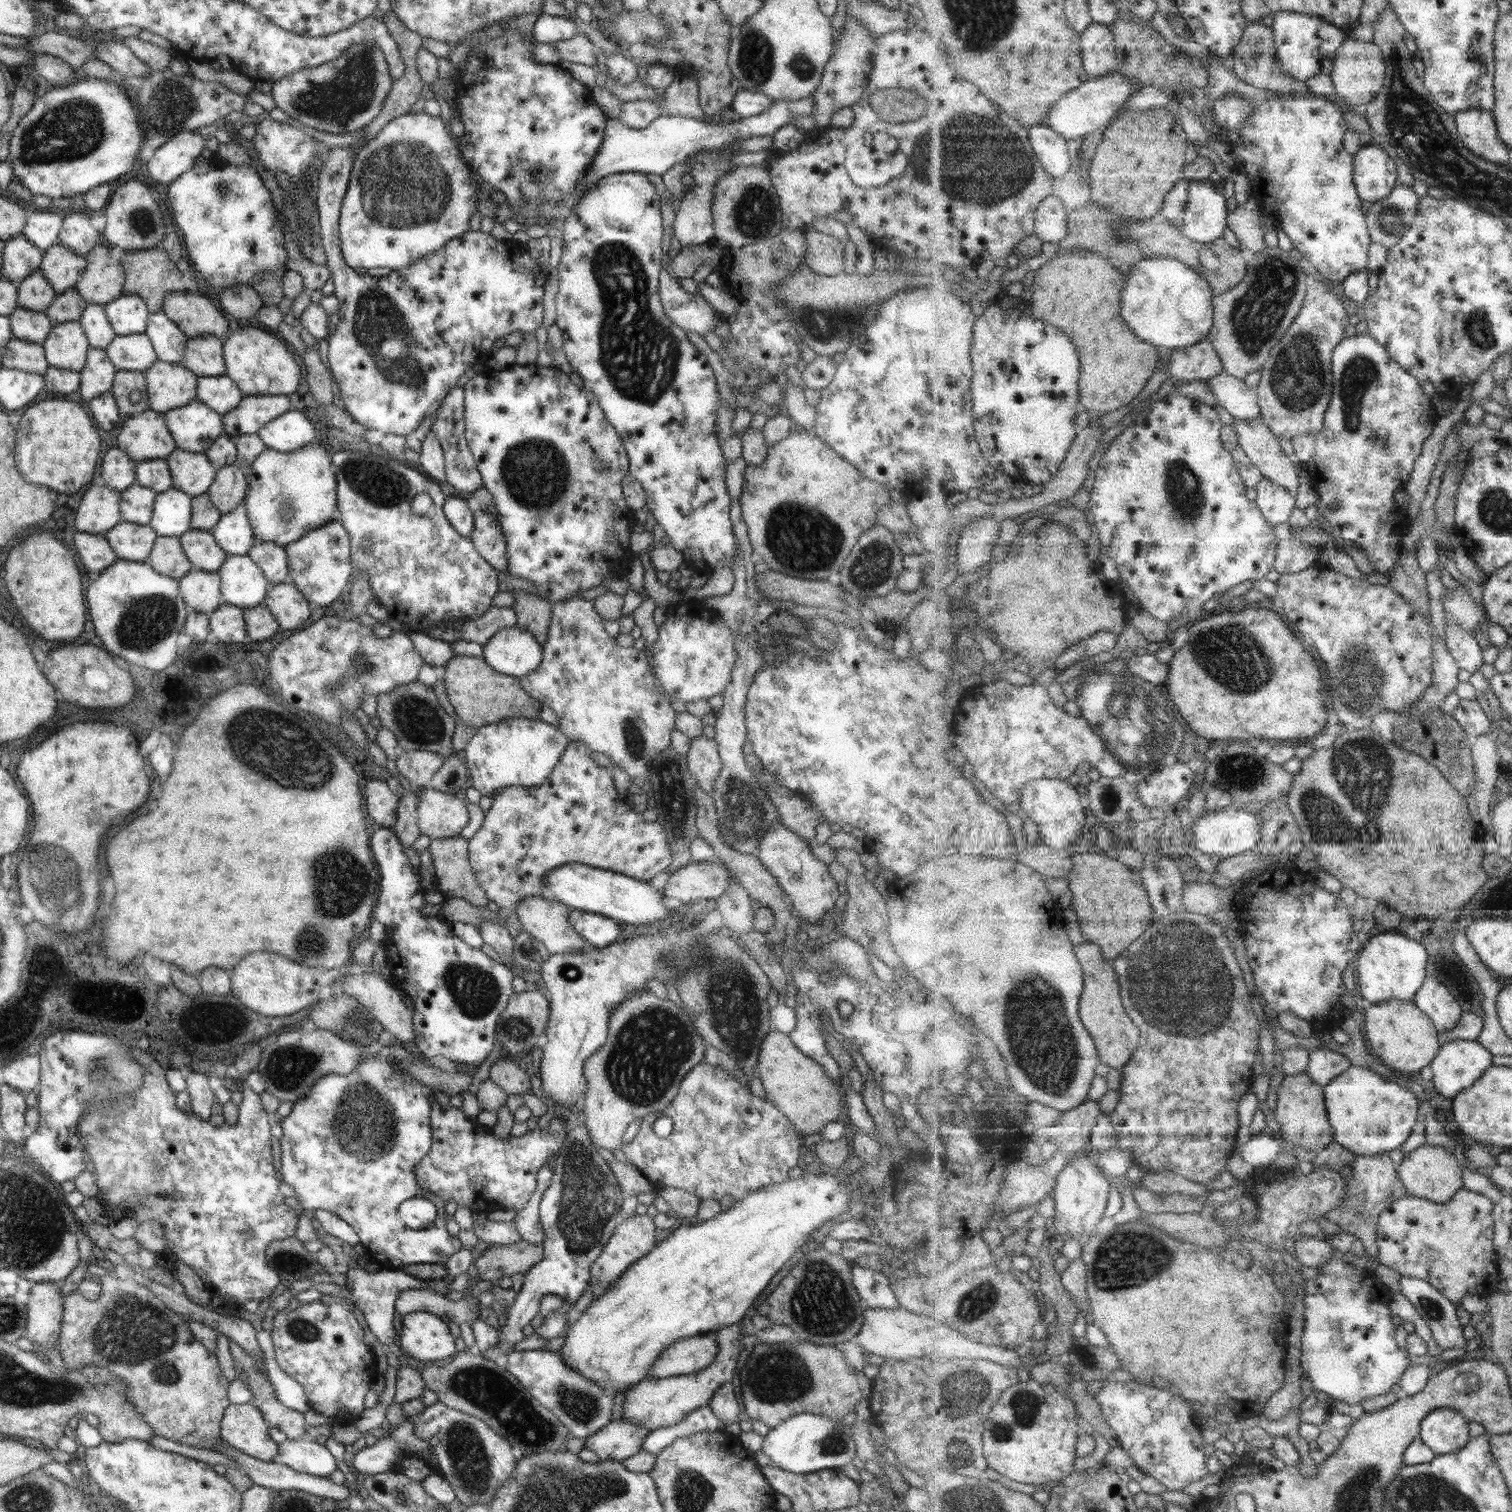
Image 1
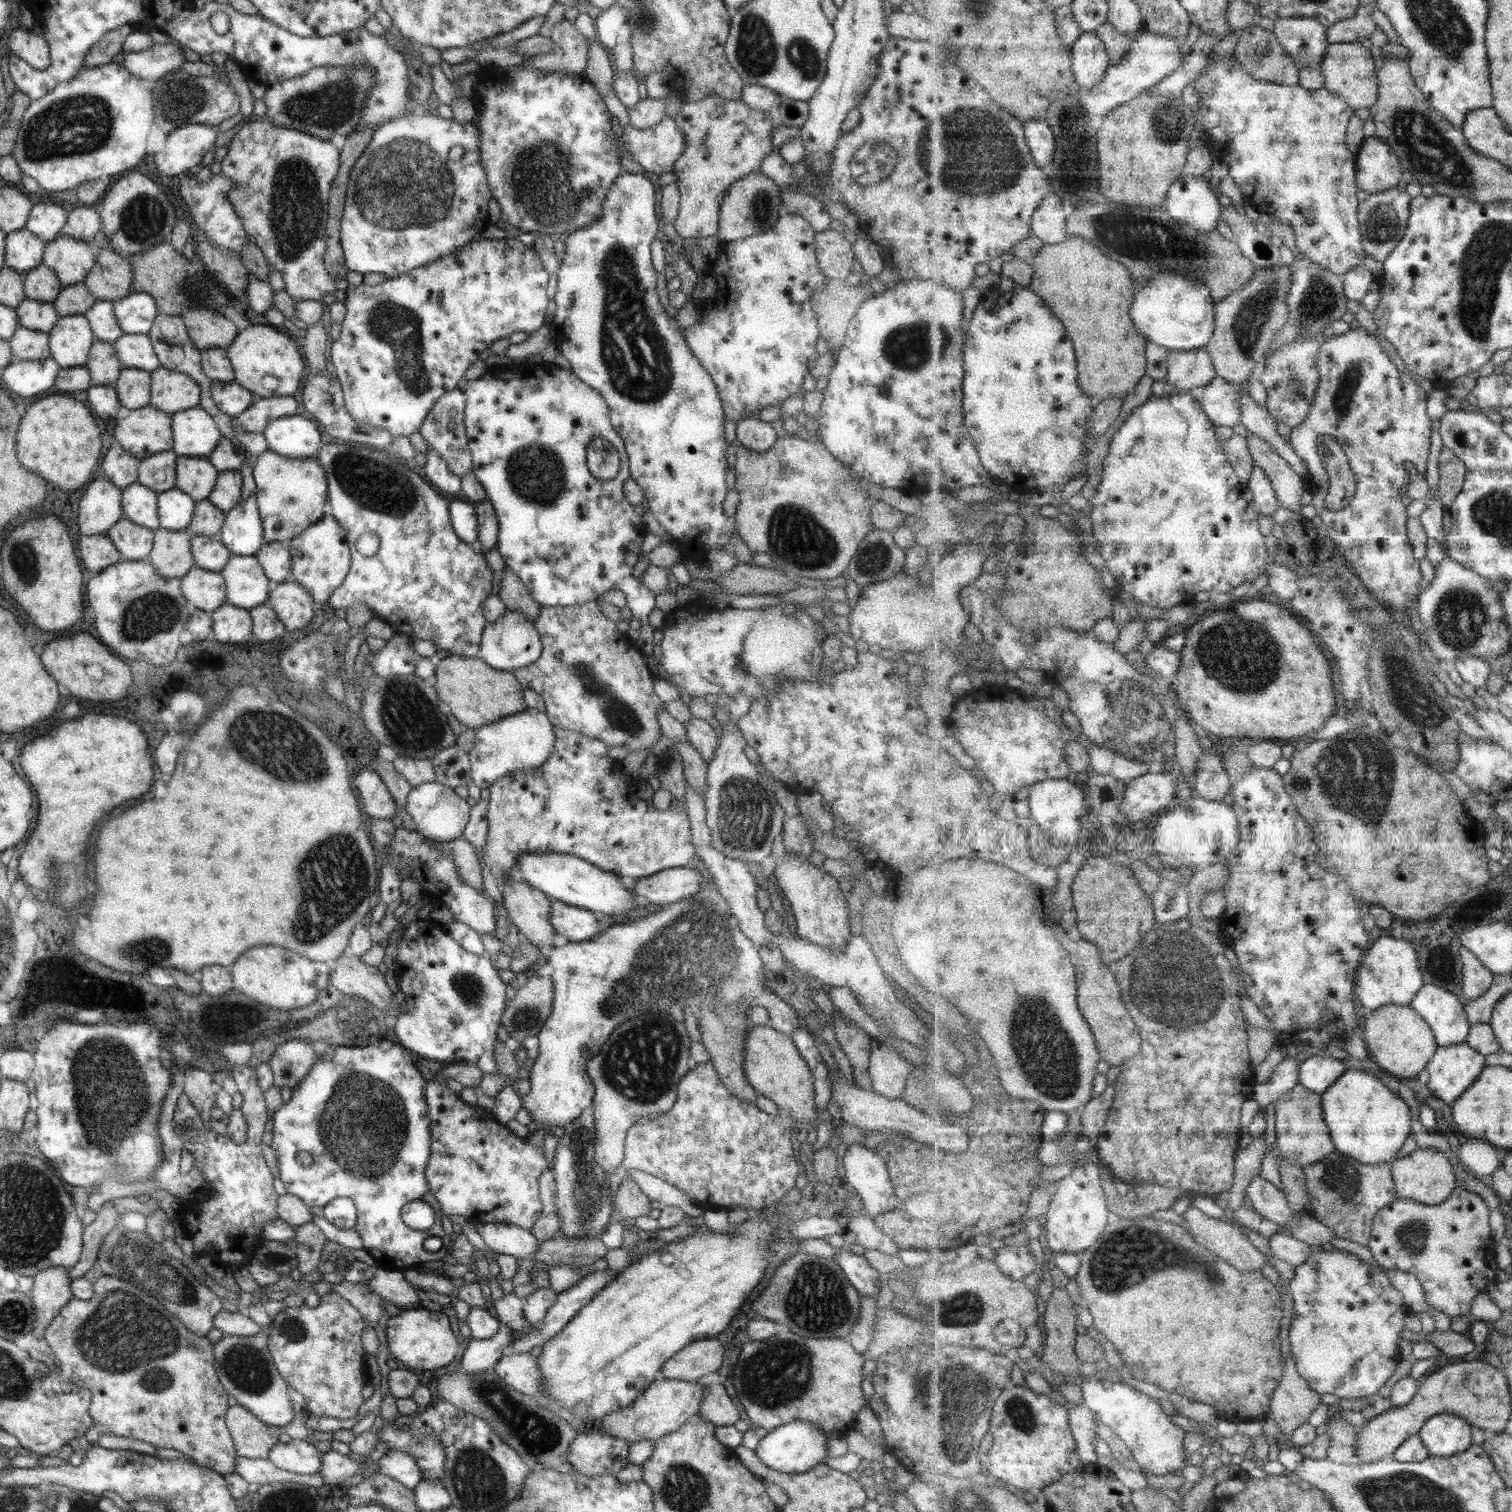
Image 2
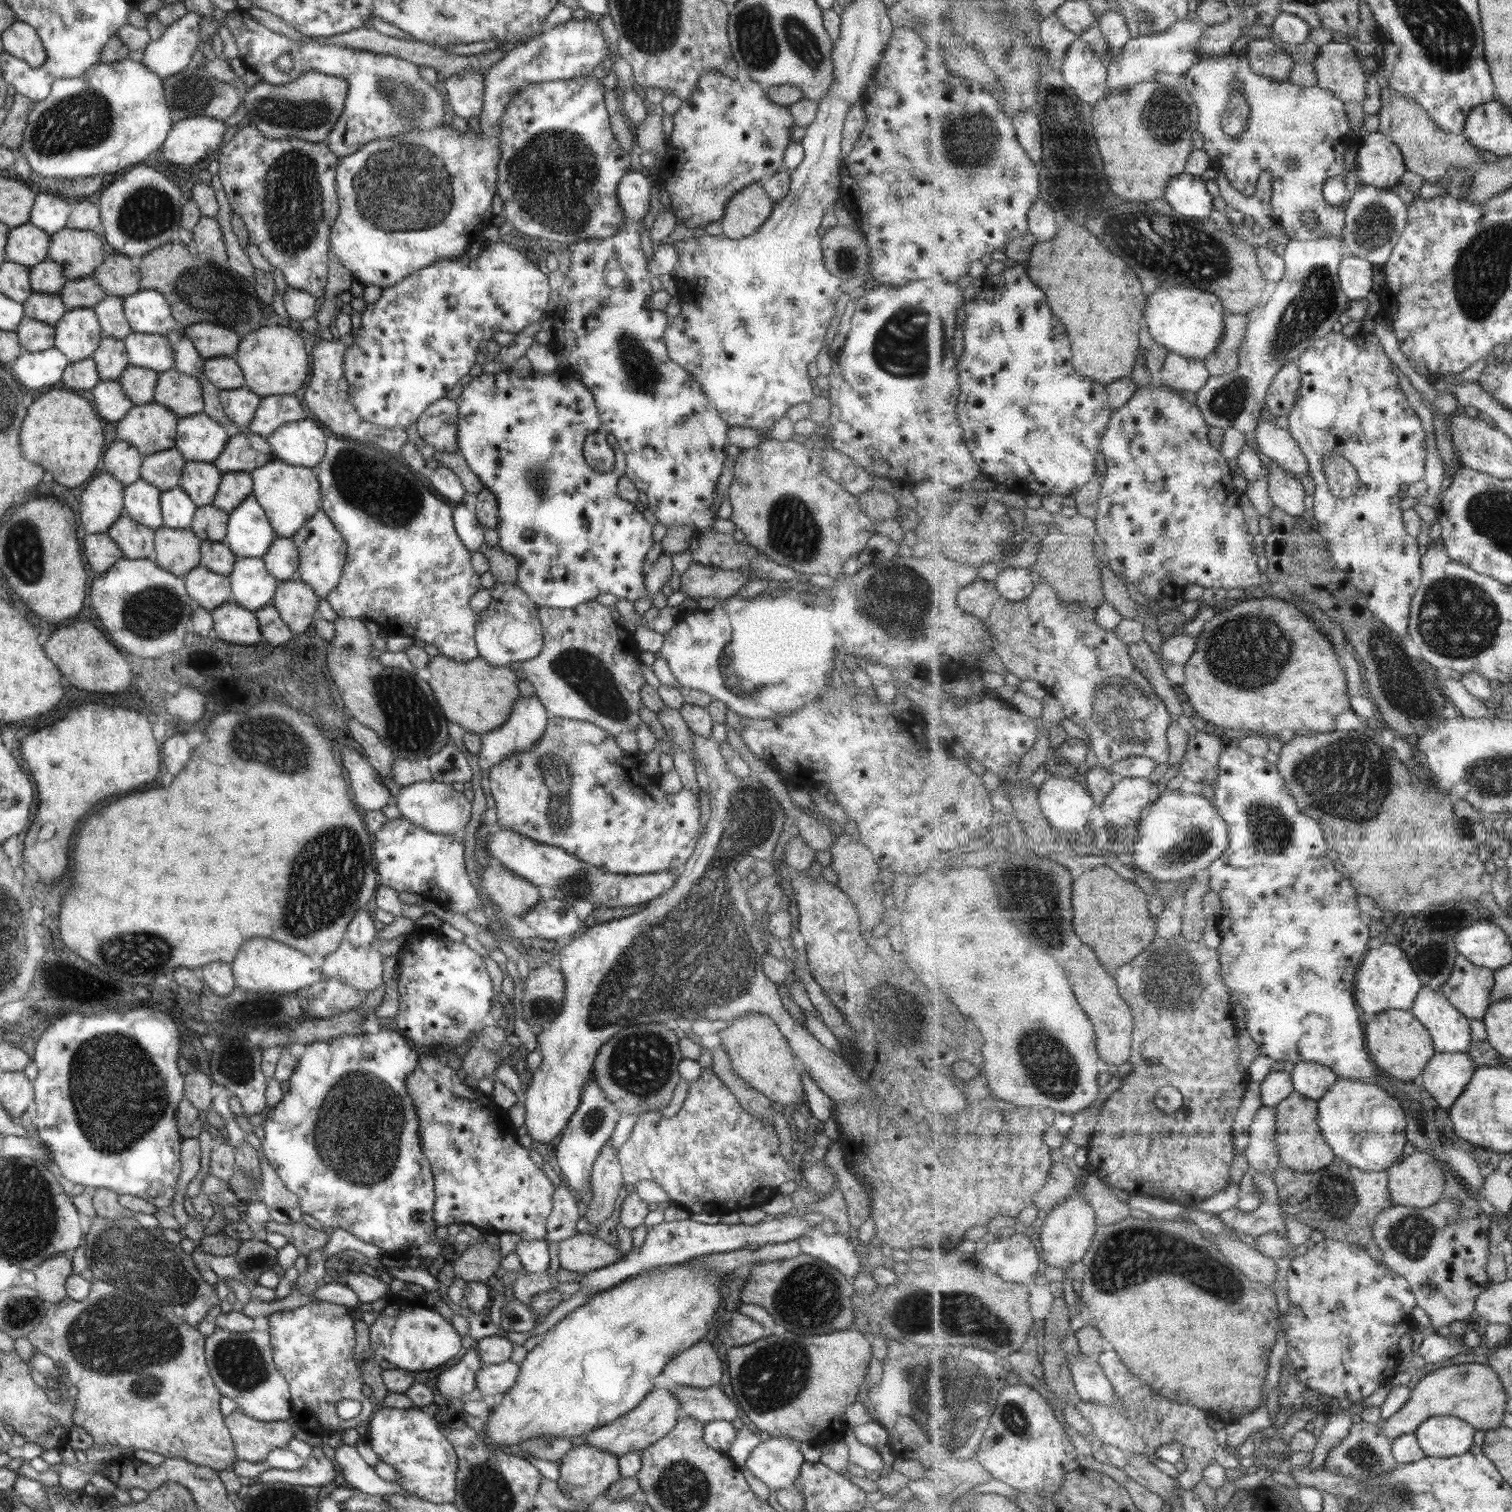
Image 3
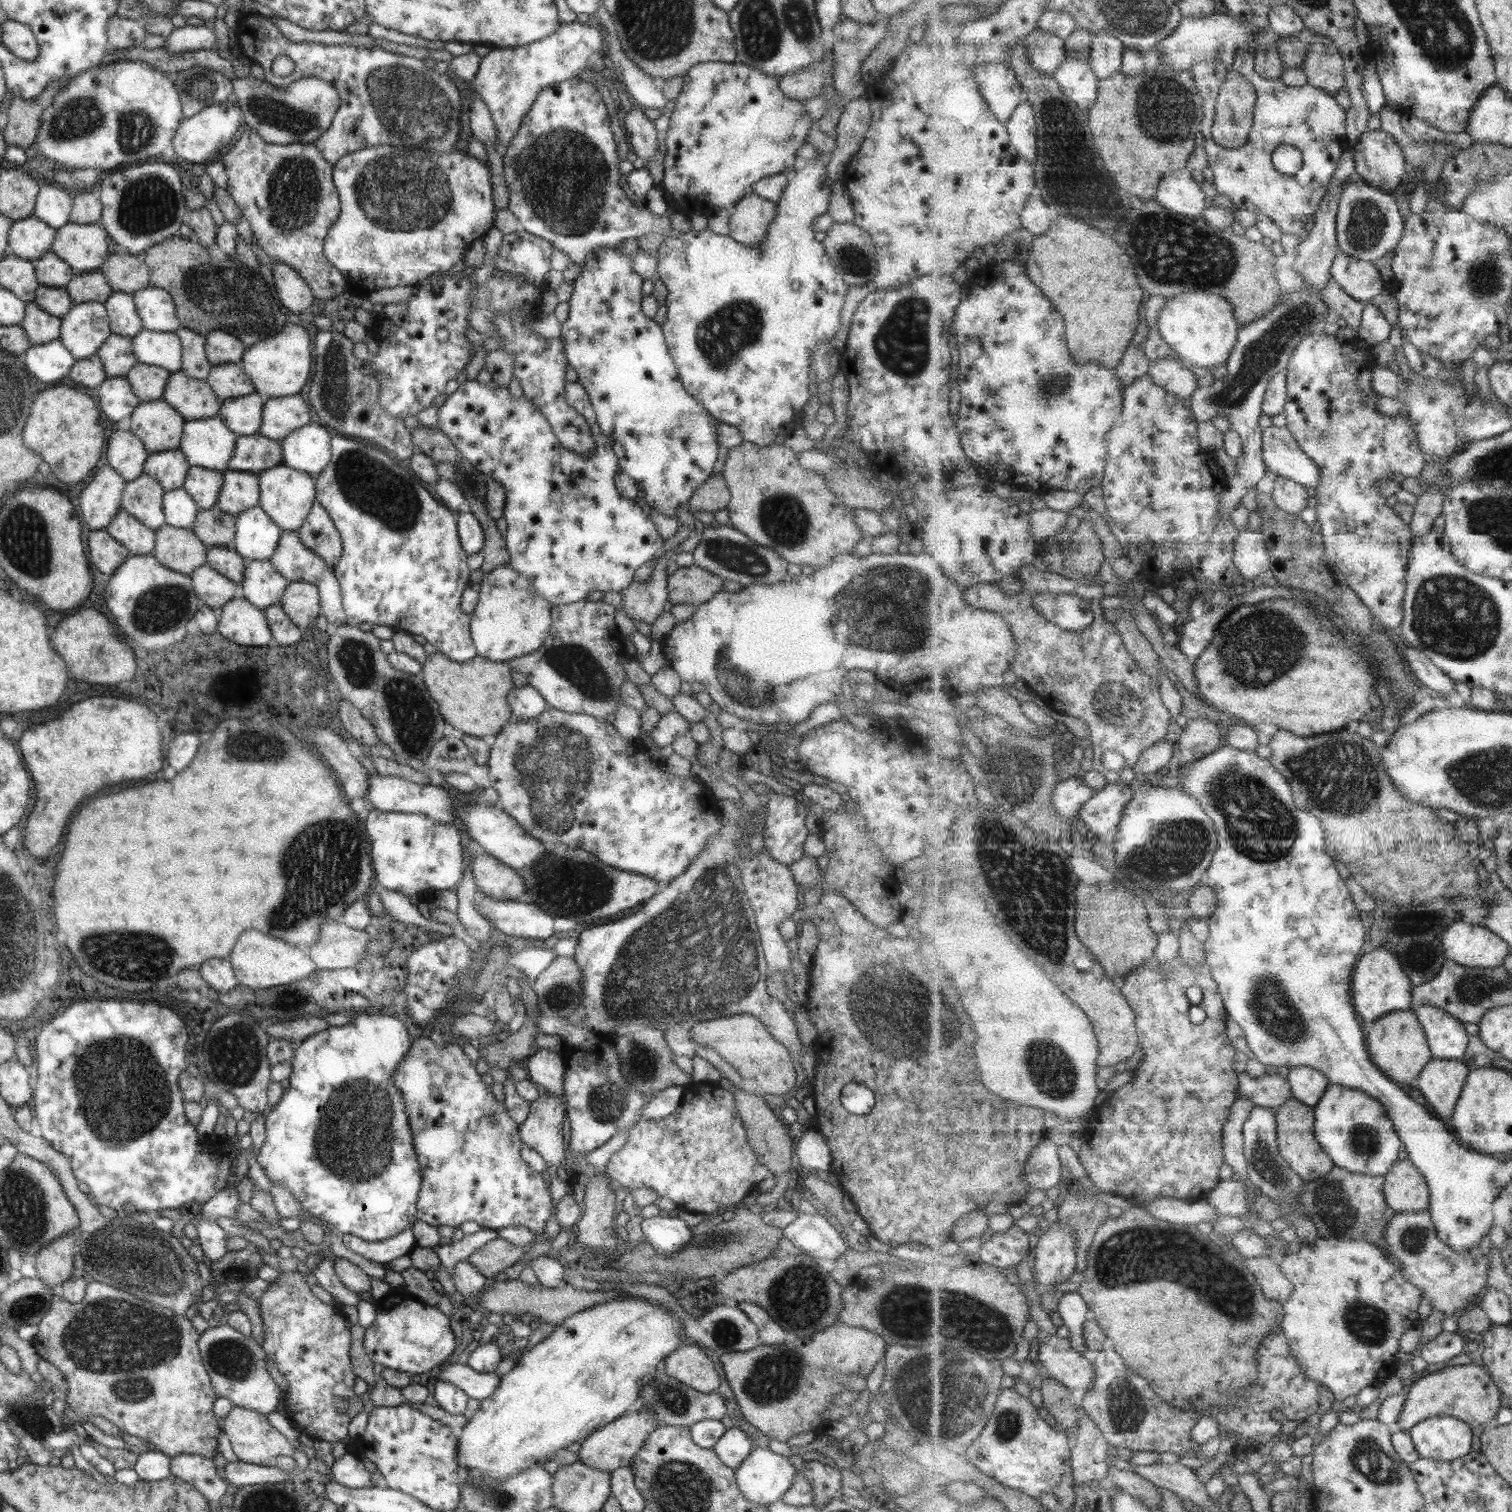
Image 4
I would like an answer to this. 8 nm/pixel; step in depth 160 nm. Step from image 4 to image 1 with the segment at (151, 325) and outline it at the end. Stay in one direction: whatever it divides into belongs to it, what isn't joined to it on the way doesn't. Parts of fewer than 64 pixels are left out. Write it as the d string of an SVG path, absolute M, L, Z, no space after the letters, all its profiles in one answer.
M119 295L104 305L105 316L117 336L141 334L148 321L144 300L137 295Z

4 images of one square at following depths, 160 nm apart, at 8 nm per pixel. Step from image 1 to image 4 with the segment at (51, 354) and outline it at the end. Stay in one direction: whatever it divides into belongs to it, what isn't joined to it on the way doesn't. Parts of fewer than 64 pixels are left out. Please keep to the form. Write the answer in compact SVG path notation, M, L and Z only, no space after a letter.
M82 302L73 304L69 312L60 318L58 339L73 358L81 360L95 355L97 349L111 333L105 307L100 302Z

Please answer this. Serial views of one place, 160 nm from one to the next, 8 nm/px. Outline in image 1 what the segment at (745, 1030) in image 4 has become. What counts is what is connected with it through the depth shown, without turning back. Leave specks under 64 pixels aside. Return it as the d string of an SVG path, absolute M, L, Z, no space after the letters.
M772 1030L765 1035L757 1056L754 1072L761 1081L766 1100L783 1113L787 1120L798 1130L799 1136L815 1134L832 1120L835 1124L845 1120L841 1103L844 1100L843 1089L835 1087L821 1066L812 1062L795 1048L787 1034Z

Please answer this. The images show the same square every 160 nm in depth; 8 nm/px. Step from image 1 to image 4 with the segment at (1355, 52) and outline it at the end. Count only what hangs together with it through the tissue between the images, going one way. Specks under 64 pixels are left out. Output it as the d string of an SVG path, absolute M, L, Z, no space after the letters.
M1313 43L1309 47L1307 60L1301 67L1309 78L1309 85L1336 95L1339 90L1347 89L1345 59L1334 43L1325 45Z

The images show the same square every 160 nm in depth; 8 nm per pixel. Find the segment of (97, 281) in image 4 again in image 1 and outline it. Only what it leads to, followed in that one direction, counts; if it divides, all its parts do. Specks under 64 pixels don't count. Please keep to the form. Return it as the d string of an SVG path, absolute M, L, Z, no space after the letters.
M65 289L51 301L44 310L50 318L52 326L55 323L78 321L88 302L74 289Z

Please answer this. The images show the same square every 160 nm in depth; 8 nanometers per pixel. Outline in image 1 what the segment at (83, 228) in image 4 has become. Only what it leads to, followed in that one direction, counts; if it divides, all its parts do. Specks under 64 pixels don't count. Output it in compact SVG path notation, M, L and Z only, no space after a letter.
M55 244L43 251L39 272L58 295L65 289L73 288L85 267L84 257Z

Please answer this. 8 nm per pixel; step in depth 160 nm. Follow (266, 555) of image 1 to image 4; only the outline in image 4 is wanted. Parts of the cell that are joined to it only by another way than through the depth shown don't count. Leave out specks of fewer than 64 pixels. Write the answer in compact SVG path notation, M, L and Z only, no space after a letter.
M297 531L282 532L274 554L268 562L289 582L305 582L315 585L318 588L319 615L337 626L346 624L343 606L341 606L341 591L339 583L333 576L332 568L325 566L325 562L321 562L319 556L301 544Z

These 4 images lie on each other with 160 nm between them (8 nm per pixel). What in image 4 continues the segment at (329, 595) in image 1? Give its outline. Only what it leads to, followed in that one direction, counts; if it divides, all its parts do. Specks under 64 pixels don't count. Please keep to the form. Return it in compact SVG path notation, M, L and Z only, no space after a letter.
M316 500L312 502L297 534L301 544L319 556L325 566L333 568L339 562L342 552L340 535L327 511Z

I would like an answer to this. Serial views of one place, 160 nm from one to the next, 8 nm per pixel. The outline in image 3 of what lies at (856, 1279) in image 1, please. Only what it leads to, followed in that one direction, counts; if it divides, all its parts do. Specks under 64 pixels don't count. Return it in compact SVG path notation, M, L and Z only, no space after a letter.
M819 1224L801 1233L796 1241L801 1253L832 1266L849 1282L859 1271L866 1269L846 1237L837 1232L826 1235Z

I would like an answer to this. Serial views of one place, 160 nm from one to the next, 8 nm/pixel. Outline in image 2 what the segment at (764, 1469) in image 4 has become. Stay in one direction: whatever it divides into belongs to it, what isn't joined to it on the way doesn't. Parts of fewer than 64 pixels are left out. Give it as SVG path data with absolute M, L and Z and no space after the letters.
M795 1420L778 1426L759 1439L757 1449L758 1461L766 1468L783 1474L799 1474L821 1463L826 1456L826 1440L824 1434L814 1424L803 1420Z

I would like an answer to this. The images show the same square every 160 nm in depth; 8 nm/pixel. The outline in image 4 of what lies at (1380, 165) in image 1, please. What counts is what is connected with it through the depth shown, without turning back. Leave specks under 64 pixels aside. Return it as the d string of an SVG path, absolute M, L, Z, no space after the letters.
M1380 129L1365 132L1352 153L1361 181L1384 192L1397 192L1409 166L1404 150L1391 134Z

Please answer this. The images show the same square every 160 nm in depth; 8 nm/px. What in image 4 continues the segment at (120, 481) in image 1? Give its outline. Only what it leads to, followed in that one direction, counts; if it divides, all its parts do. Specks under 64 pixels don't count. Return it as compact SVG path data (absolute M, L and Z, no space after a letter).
M115 430L107 439L107 465L116 470L125 482L132 481L142 473L148 455L137 435L129 430Z

